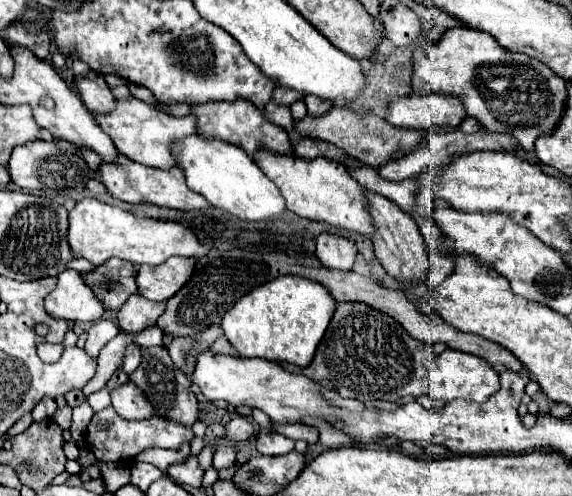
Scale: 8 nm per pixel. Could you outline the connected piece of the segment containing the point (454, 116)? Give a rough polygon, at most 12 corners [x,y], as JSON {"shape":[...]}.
{"shape":[[411,94],[389,104],[387,122],[403,130],[457,130],[459,98]]}

